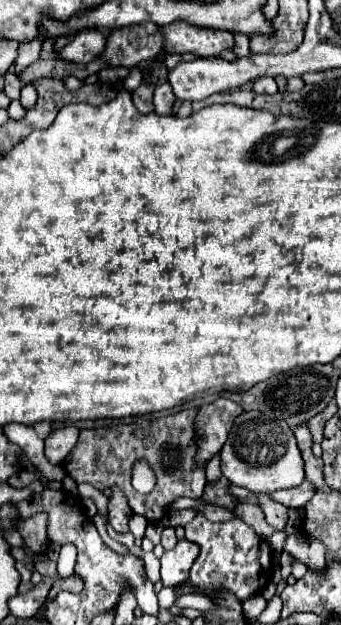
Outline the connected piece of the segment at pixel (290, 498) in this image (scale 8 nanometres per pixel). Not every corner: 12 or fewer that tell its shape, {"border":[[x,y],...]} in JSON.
{"border":[[314,485],[276,491],[272,499],[300,509],[312,499]]}

